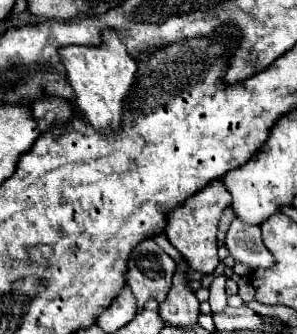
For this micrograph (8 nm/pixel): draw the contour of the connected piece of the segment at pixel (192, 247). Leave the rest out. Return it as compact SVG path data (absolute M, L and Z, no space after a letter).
M213 181L205 189L201 189L193 197L189 197L187 203L183 203L181 207L169 211L165 235L171 241L171 245L177 251L181 251L181 255L187 259L189 269L199 271L203 275L213 273L217 269L217 265L219 265L219 257L217 257L217 223L219 223L221 211L225 207L229 207L229 203L231 203L229 191L219 181Z

